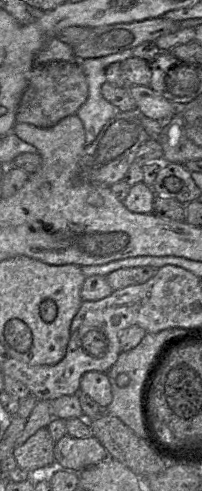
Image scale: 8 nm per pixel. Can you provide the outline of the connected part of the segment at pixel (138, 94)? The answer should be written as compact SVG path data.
M130 85L127 89L135 101L136 110L146 117L161 120L172 117L176 113L176 106L149 86Z

